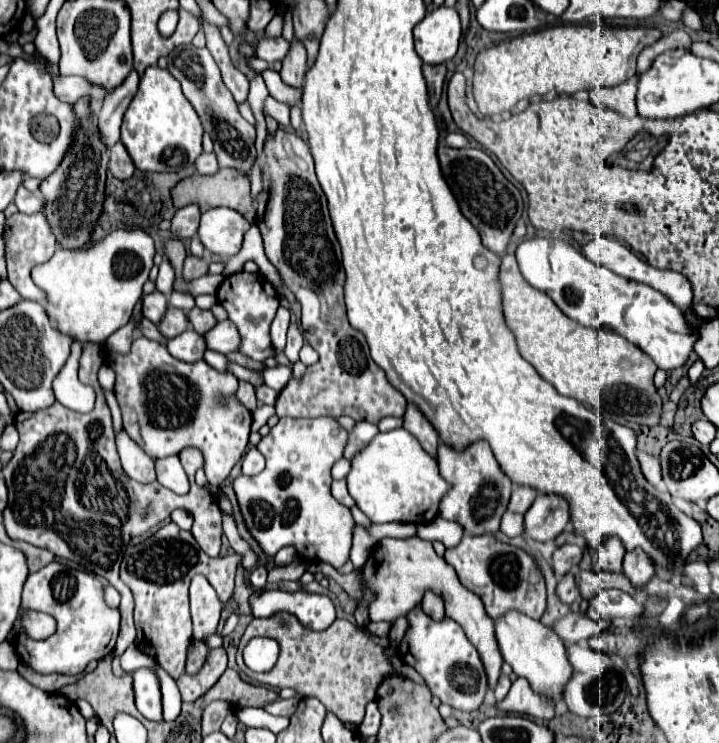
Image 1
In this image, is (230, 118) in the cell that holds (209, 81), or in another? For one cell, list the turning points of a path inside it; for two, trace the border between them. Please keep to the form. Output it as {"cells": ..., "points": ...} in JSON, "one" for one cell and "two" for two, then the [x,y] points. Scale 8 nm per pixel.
{"cells":"one","points":[[229,117]]}

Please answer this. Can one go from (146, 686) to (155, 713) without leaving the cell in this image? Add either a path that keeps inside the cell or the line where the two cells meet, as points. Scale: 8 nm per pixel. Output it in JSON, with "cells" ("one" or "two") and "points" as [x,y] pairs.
{"cells":"one","points":[[154,698]]}

